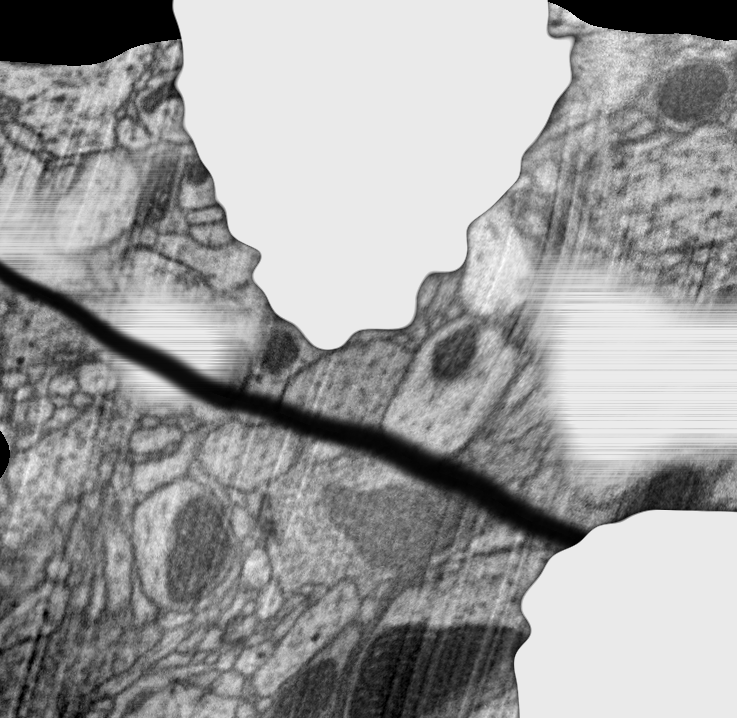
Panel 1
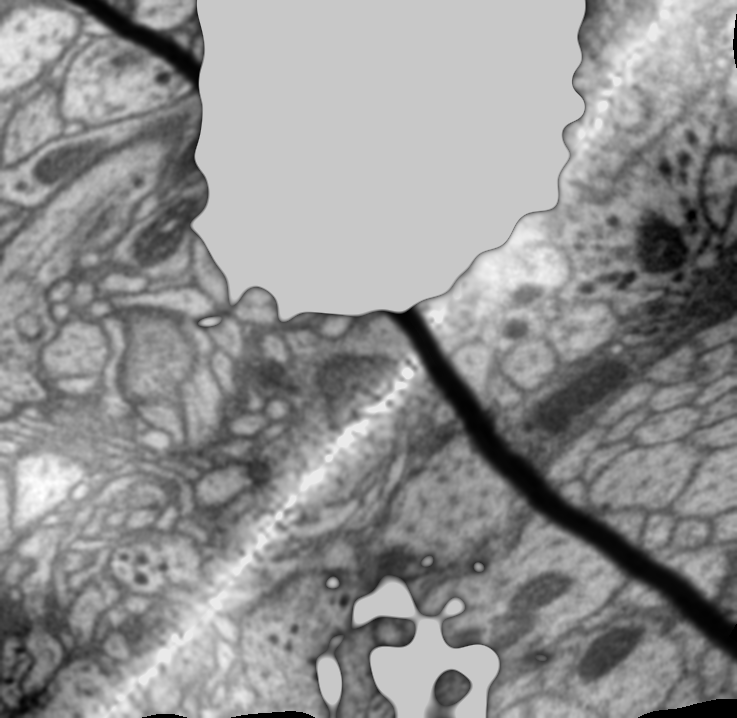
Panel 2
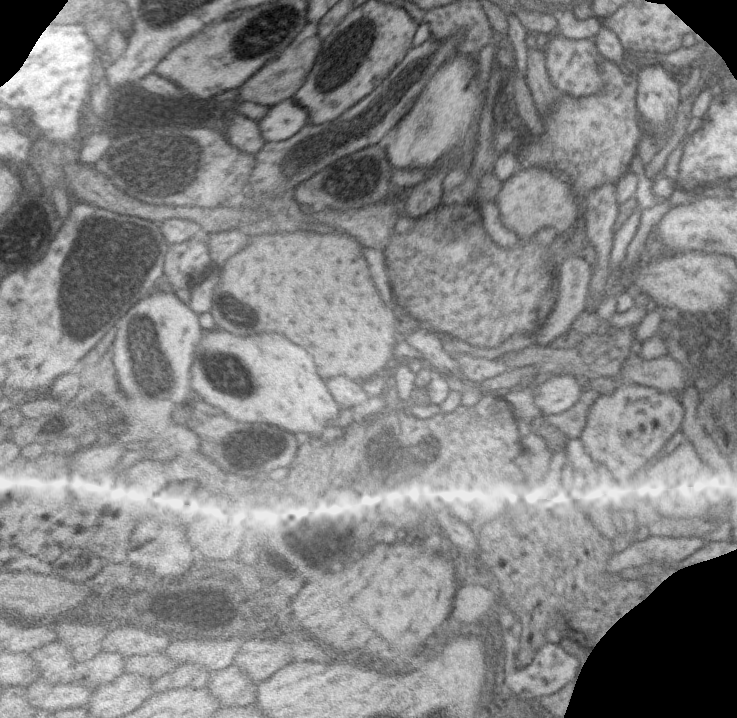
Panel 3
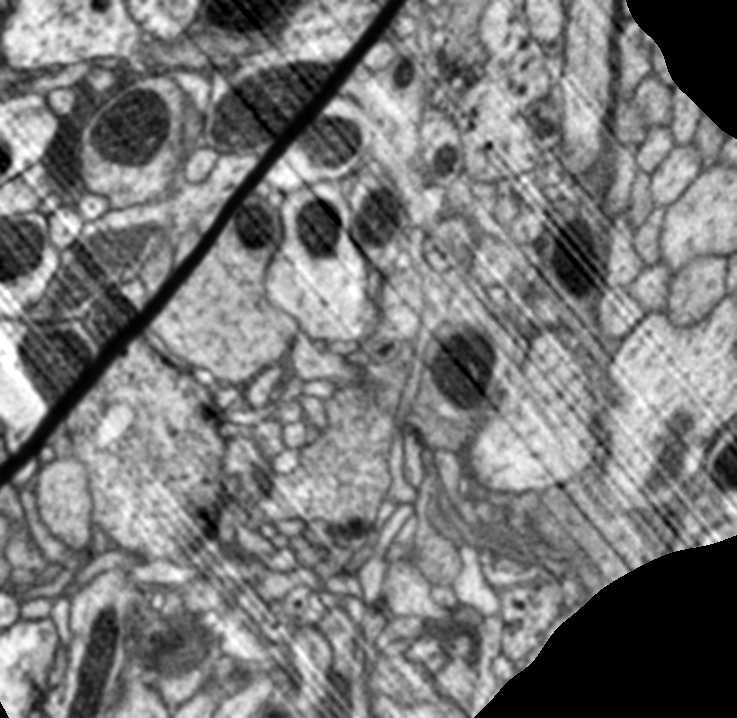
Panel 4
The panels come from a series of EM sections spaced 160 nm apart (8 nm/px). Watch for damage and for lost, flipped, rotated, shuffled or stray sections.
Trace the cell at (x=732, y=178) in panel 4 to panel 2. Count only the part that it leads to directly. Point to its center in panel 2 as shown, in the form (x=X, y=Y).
(x=658, y=476)

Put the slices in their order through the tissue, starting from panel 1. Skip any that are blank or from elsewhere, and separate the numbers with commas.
1, 2, 3, 4

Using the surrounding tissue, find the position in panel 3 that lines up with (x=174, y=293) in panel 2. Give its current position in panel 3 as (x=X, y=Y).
(x=399, y=269)

